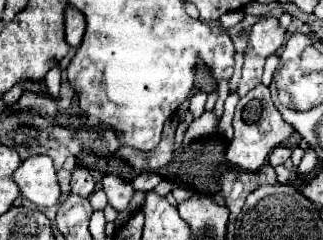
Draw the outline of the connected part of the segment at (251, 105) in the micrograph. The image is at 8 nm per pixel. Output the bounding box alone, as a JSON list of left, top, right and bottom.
[225,84,295,172]

